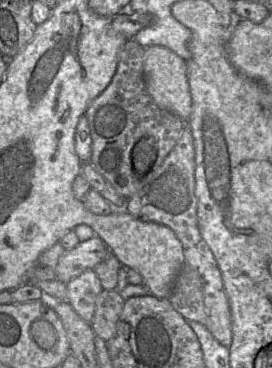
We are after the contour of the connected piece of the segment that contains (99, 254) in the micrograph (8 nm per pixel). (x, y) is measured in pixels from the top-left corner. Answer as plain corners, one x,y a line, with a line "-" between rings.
98,235
81,241
73,249
66,250
60,257
55,269
56,278
65,284
68,283
84,271
94,269
105,259
109,251

